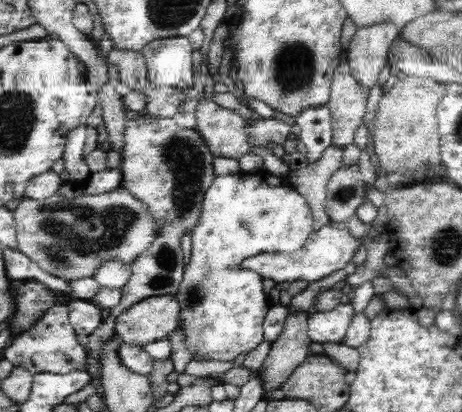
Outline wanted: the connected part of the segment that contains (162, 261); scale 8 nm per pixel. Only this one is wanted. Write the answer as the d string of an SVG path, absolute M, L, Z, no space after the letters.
M143 113L125 124L124 134L123 188L147 205L151 217L156 222L163 222L163 227L158 229L144 254L132 260L131 275L121 288L120 302L110 308L106 322L88 336L89 347L96 358L100 358L102 344L115 334L115 320L120 313L150 296L177 294L185 271L180 240L196 228L205 192L215 177L212 166L215 156L204 144L200 133L195 129L180 128L173 118Z

